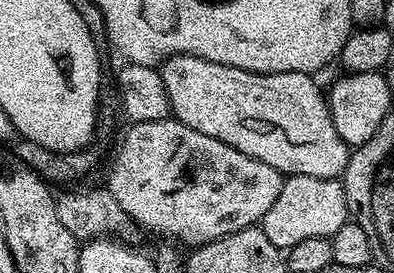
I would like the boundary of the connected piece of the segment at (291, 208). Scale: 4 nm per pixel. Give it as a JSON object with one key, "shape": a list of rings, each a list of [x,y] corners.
{"shape":[[[289,176],[284,179],[281,194],[277,194],[277,202],[264,214],[261,227],[273,246],[290,250],[297,242],[305,242],[305,238],[330,238],[348,222],[349,209],[342,179]]]}

